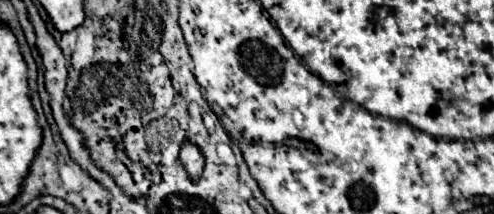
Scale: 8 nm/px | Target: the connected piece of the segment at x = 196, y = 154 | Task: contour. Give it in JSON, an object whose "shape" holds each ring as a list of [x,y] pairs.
{"shape":[[[189,142],[183,144],[183,148],[181,148],[181,160],[183,160],[187,172],[191,174],[191,178],[195,180],[201,174],[201,170],[203,170],[203,154],[199,152],[199,148],[191,146]]]}

